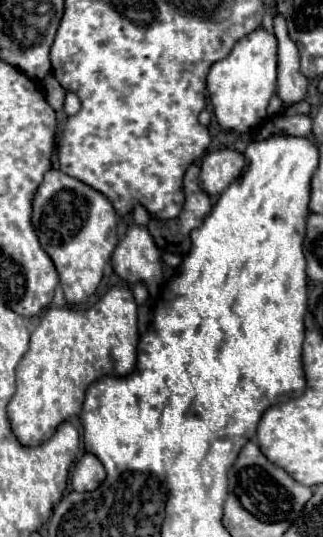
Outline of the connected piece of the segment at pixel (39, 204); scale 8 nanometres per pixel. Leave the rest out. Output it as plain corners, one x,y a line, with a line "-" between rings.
50,169
34,193
32,227
42,249
56,265
66,301
70,305
86,303
98,289
104,265
118,245
118,217
112,203
86,183
58,169

